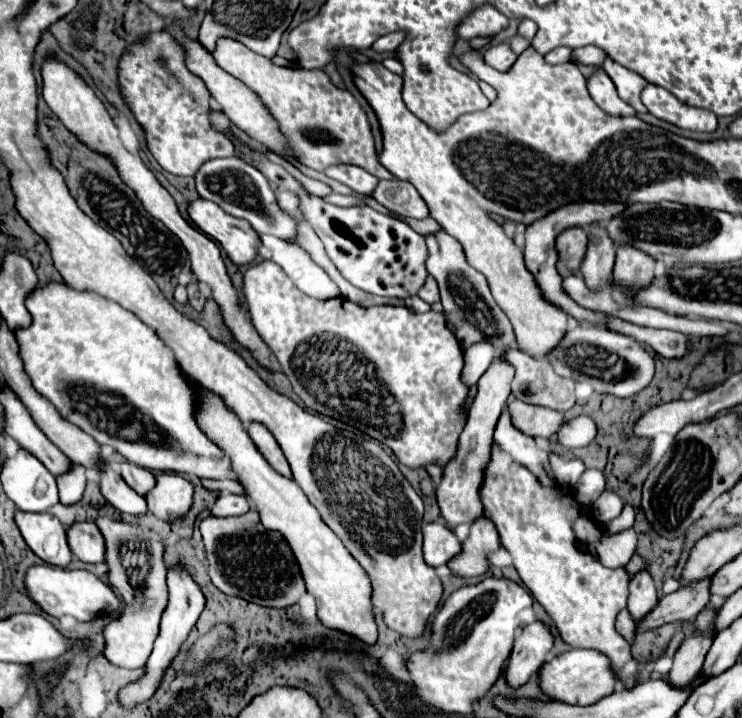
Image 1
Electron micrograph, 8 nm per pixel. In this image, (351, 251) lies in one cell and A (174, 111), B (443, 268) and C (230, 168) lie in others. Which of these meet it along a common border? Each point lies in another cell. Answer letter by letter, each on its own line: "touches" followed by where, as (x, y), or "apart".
A: touches (217, 131)
B: touches (427, 255)
C: touches (261, 172)

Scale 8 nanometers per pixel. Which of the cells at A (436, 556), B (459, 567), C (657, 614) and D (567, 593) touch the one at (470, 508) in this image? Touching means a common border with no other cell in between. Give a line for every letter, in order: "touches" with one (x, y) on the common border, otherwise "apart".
A: touches (446, 524)
B: touches (475, 519)
C: apart
D: touches (481, 479)

